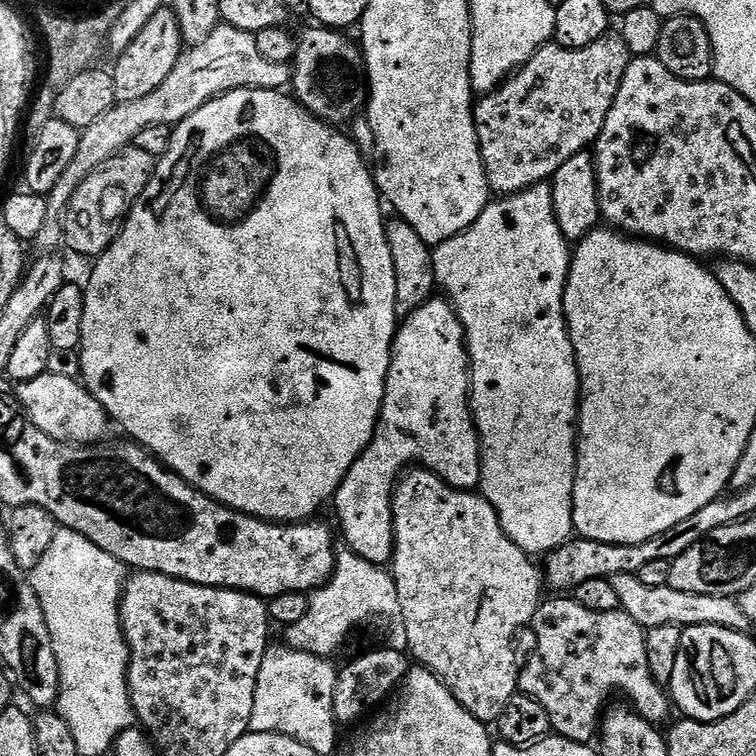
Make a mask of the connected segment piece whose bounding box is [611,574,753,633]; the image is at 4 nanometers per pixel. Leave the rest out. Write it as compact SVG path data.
M630 574L613 576L611 582L618 593L622 611L630 614L630 618L634 618L634 622L646 630L654 626L674 626L681 630L690 626L722 626L726 630L747 633L753 627L750 618L746 618L739 599L734 596L686 594L686 590L674 590L669 584L646 586L636 575Z

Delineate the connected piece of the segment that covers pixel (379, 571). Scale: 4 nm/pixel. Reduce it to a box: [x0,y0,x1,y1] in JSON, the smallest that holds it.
[282,550,399,658]

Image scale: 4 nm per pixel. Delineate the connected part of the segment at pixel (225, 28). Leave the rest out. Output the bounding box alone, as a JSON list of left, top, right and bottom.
[34,23,291,250]

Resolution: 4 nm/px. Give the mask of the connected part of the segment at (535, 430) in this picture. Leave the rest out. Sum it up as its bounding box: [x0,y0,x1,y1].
[434,183,580,558]

